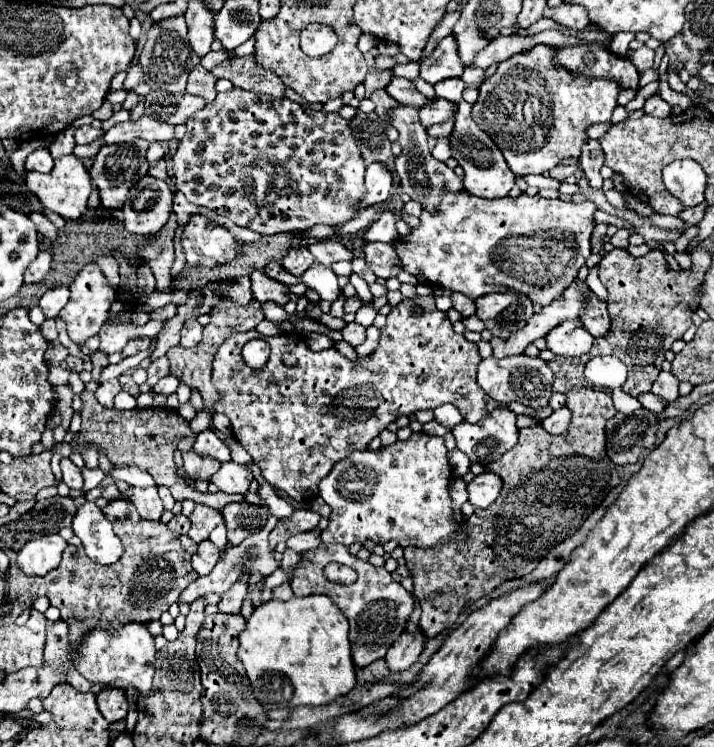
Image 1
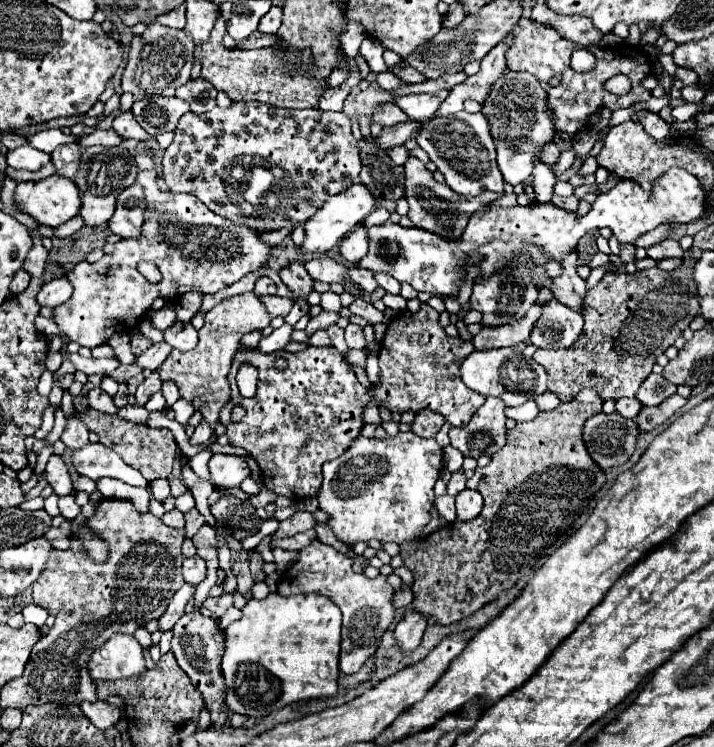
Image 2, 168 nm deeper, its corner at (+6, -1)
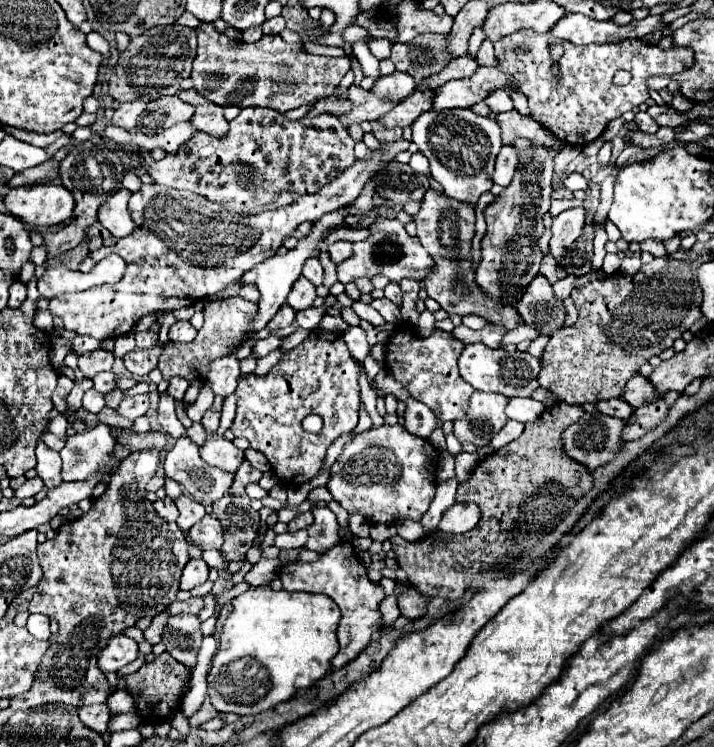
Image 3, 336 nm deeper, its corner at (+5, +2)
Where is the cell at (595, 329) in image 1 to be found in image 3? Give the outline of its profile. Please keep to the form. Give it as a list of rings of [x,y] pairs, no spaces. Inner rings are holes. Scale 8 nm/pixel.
[[[584,207],[568,209],[554,217],[552,221],[552,239],[550,239],[550,253],[554,259],[560,259],[564,251],[574,243],[584,227]]]

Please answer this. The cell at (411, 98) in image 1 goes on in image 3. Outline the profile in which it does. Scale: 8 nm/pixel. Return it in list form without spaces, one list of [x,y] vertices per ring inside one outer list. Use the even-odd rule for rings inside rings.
[[[530,29],[498,39],[494,43],[498,63],[490,67],[478,67],[472,77],[444,83],[434,97],[434,109],[470,109],[478,101],[486,99],[492,91],[506,89],[506,85],[518,87],[518,91],[526,95],[528,107],[534,111],[534,119],[542,127],[562,139],[562,143],[582,147],[598,139],[612,119],[646,103],[648,77],[656,73],[674,75],[694,65],[694,51],[680,45],[672,45],[668,51],[664,51],[662,47],[648,45],[642,39],[624,39],[618,43],[602,45],[574,45],[570,41],[562,41],[566,51],[558,61],[560,75],[556,77],[552,73],[554,61],[548,53],[548,47],[552,43],[556,43],[556,39],[550,33],[538,35]],[[518,43],[526,43],[528,51],[516,53],[514,47]],[[618,69],[626,69],[632,73],[632,81],[624,87],[616,87],[612,83],[612,77]]]

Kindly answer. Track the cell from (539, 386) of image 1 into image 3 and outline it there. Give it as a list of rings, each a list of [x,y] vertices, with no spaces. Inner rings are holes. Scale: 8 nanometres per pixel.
[[[466,345],[458,359],[458,369],[464,381],[468,381],[478,391],[494,391],[506,397],[530,397],[534,389],[540,387],[538,373],[542,369],[542,361],[522,351],[506,353],[504,349],[490,349],[486,345]]]

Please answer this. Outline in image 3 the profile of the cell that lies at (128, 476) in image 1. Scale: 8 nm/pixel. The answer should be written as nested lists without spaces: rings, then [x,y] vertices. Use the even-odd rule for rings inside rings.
[[[98,425],[90,431],[68,437],[62,457],[62,481],[80,481],[90,473],[98,471],[100,465],[112,465],[112,471],[118,469],[118,461],[110,455],[116,441],[110,437],[110,427]]]

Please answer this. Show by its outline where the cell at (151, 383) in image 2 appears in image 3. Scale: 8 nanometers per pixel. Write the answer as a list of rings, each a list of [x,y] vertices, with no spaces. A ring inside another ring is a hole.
[[[144,393],[144,395],[134,395],[134,397],[124,397],[116,411],[126,419],[136,421],[138,417],[146,415],[148,409],[150,409],[150,397],[148,393]]]

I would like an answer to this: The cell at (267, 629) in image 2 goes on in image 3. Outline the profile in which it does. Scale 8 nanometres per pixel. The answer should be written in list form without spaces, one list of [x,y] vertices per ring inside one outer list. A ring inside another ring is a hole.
[[[270,583],[252,587],[232,601],[232,611],[224,621],[220,633],[220,649],[212,661],[208,673],[208,697],[212,707],[218,713],[236,713],[236,715],[256,715],[278,703],[292,699],[300,689],[312,687],[324,675],[328,675],[330,659],[338,653],[336,627],[340,621],[340,609],[334,601],[324,595],[312,593],[290,593],[274,591]]]

